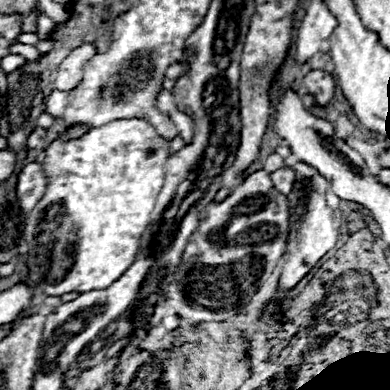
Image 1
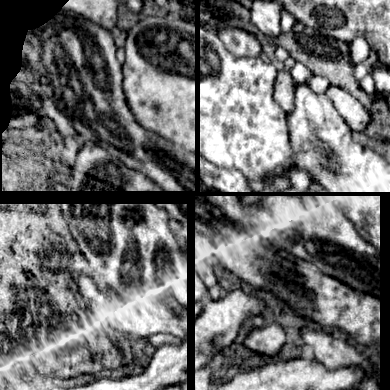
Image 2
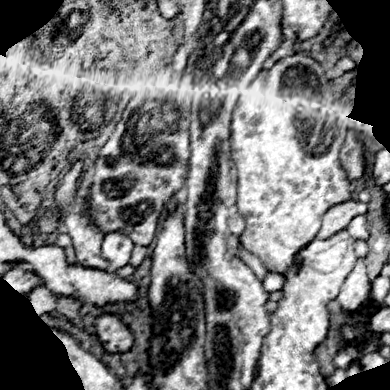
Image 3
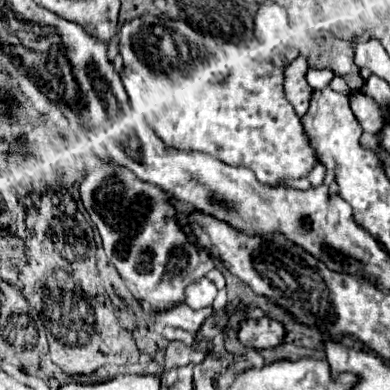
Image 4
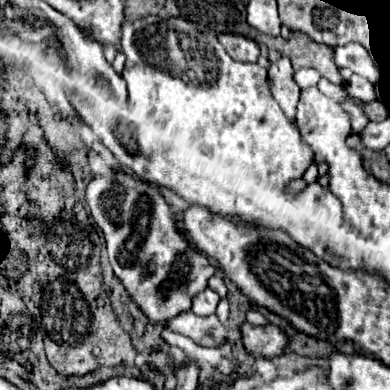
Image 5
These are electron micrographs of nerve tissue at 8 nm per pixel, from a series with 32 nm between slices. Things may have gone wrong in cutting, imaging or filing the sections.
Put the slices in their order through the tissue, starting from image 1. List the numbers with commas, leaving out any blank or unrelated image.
1, 2, 3, 4, 5

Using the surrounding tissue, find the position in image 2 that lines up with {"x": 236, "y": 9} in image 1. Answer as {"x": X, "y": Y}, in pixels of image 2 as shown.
{"x": 360, "y": 273}

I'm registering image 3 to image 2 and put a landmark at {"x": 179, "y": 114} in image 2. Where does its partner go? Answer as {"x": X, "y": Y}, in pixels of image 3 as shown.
{"x": 262, "y": 144}

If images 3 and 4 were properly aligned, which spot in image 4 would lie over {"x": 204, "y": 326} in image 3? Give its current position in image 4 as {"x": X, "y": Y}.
{"x": 313, "y": 260}

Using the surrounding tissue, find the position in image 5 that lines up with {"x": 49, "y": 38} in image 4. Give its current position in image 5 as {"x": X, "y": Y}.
{"x": 45, "y": 32}

